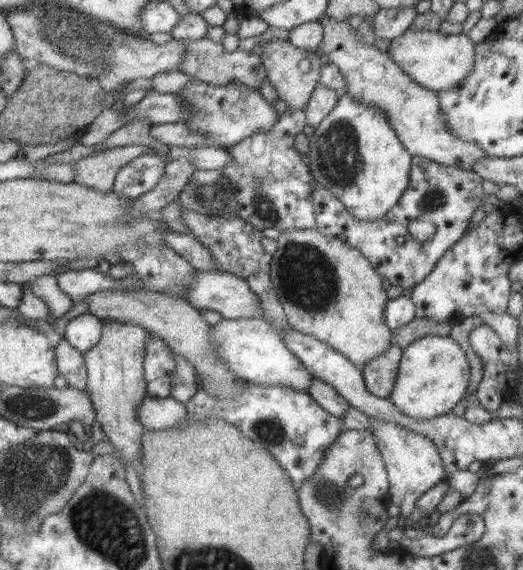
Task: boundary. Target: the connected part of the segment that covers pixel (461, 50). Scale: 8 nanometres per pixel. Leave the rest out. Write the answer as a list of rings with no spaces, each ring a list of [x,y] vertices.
[[[413,30],[402,32],[397,38],[391,39],[386,48],[388,57],[409,78],[423,88],[437,92],[453,87],[471,69],[474,59],[474,42],[463,33],[445,34],[437,31]]]

